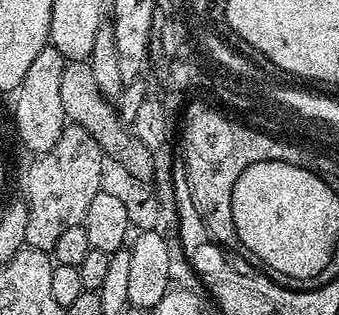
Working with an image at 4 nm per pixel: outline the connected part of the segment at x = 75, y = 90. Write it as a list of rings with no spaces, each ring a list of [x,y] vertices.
[[[68,61],[61,73],[61,109],[65,109],[68,120],[80,127],[88,139],[97,141],[104,156],[116,159],[140,183],[151,183],[155,175],[155,159],[152,148],[146,147],[119,118],[116,104],[103,96],[97,89],[97,80],[93,78],[93,69],[87,61]]]

